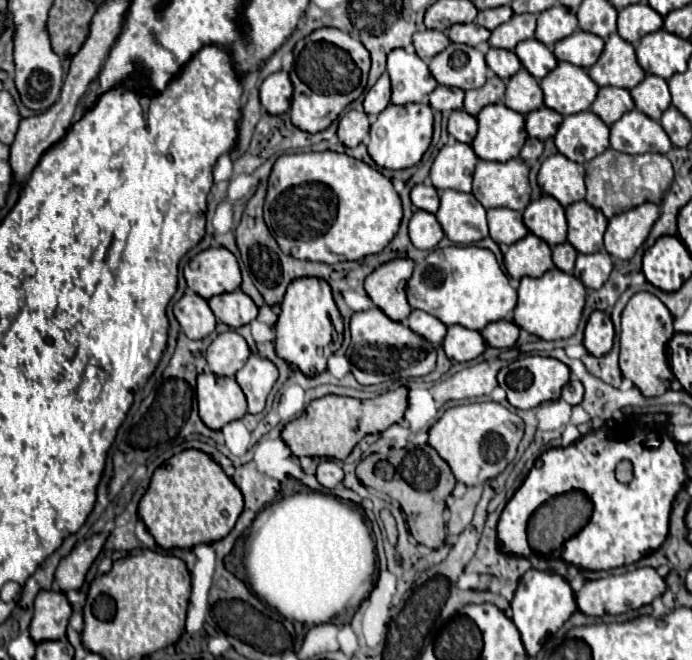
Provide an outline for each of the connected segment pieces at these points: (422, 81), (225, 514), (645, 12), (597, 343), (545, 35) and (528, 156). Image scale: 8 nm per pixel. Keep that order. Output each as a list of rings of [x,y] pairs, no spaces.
[[[402,48],[388,54],[388,76],[392,80],[392,104],[422,102],[438,86],[428,64]]]
[[[182,450],[154,470],[148,490],[140,500],[138,514],[162,548],[192,548],[228,536],[244,508],[242,492],[224,474],[222,466],[202,450]]]
[[[646,2],[640,4],[630,4],[628,8],[622,8],[618,12],[618,34],[630,42],[638,44],[642,36],[656,32],[662,28],[662,16],[650,8]]]
[[[592,312],[584,330],[584,346],[592,356],[604,356],[610,352],[614,342],[614,326],[610,314]]]
[[[554,4],[552,8],[538,14],[538,26],[536,26],[536,38],[544,42],[548,48],[552,48],[558,40],[570,36],[578,28],[578,18],[570,8],[564,8],[562,4]]]
[[[528,138],[524,148],[522,148],[522,152],[520,152],[520,158],[530,162],[530,160],[536,160],[542,152],[544,152],[544,142],[536,140],[536,138]]]

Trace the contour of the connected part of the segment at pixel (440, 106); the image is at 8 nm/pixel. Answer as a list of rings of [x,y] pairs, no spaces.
[[[438,86],[430,94],[430,106],[438,112],[452,112],[460,110],[464,102],[464,92],[460,88],[448,88],[448,86]]]

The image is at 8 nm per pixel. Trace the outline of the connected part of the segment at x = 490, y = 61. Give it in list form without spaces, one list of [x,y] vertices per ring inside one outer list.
[[[490,48],[486,52],[486,64],[502,78],[508,80],[510,76],[514,76],[520,70],[520,60],[512,50],[504,50],[504,48]]]

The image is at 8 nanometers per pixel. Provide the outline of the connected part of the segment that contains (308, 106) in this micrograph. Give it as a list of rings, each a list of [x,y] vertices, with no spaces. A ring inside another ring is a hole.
[[[318,28],[308,38],[308,46],[294,62],[294,100],[292,122],[304,132],[316,134],[326,130],[340,112],[364,92],[364,76],[368,76],[370,54],[364,44],[338,28]],[[334,92],[334,94],[332,94]]]

